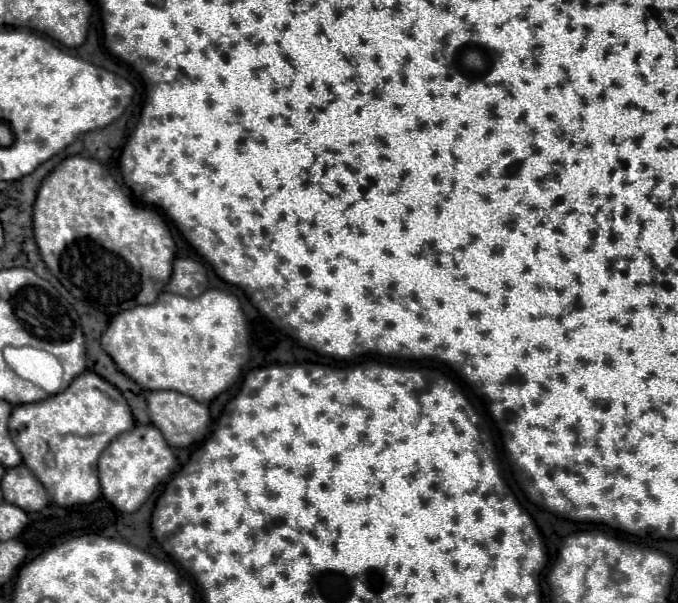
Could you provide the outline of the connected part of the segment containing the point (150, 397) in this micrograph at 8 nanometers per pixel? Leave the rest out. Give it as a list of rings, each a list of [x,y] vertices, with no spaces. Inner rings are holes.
[[[155,390],[147,392],[147,406],[153,426],[157,426],[161,434],[165,434],[165,440],[175,448],[189,448],[191,444],[203,442],[209,434],[209,408],[191,396],[171,390]]]

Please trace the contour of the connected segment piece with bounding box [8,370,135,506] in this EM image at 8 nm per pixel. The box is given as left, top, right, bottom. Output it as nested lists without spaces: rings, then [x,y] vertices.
[[[85,370],[71,382],[67,390],[49,396],[47,400],[41,402],[15,406],[8,426],[11,438],[17,450],[21,452],[21,464],[33,470],[33,474],[47,488],[53,502],[59,506],[79,506],[79,504],[91,504],[101,496],[101,486],[97,478],[97,458],[113,438],[117,438],[125,430],[131,430],[135,426],[135,420],[127,400],[113,384],[105,382],[105,378],[101,378],[99,374]]]

